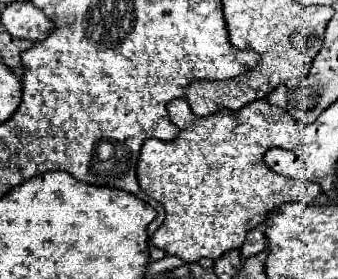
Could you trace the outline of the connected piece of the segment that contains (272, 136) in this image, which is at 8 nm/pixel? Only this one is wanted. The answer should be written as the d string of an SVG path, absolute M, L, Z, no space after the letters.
M174 99L168 103L168 117L180 129L178 139L166 143L158 139L148 139L142 145L138 161L140 189L148 197L162 203L166 209L166 219L152 235L152 243L168 255L176 255L186 263L196 263L202 257L220 259L226 251L240 249L248 231L264 223L266 213L274 207L288 201L312 203L320 195L318 183L296 181L278 175L270 171L264 163L264 151L270 148L294 149L305 127L296 117L290 117L290 113L286 113L282 107L270 105L266 99L258 99L242 107L240 111L218 111L202 119L190 111L186 99Z

